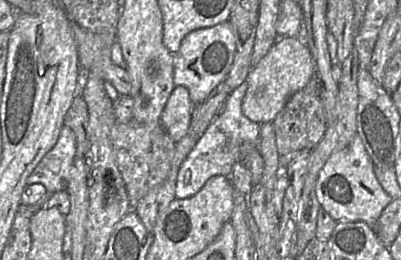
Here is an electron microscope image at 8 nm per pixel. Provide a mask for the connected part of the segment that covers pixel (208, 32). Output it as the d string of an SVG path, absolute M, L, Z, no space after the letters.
M229 21L217 24L213 27L196 29L187 34L181 42L178 52L173 60L173 82L174 86L183 86L189 92L193 104L201 104L215 87L225 80L229 73L235 54L235 37Z

